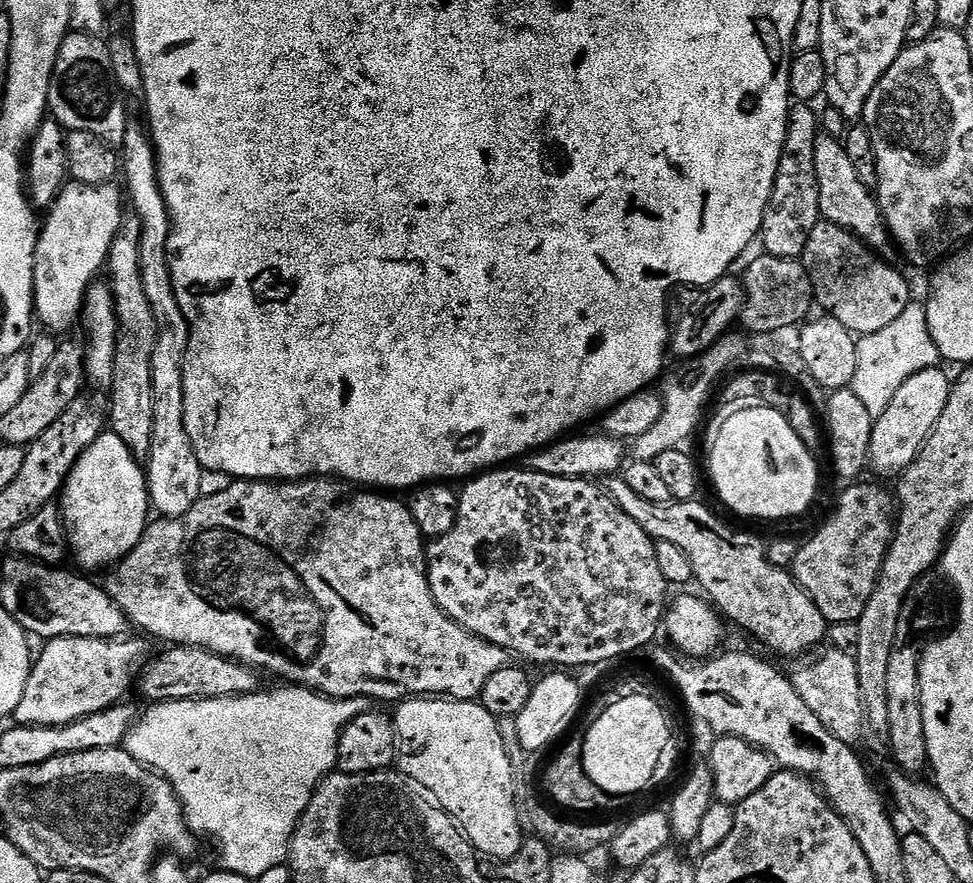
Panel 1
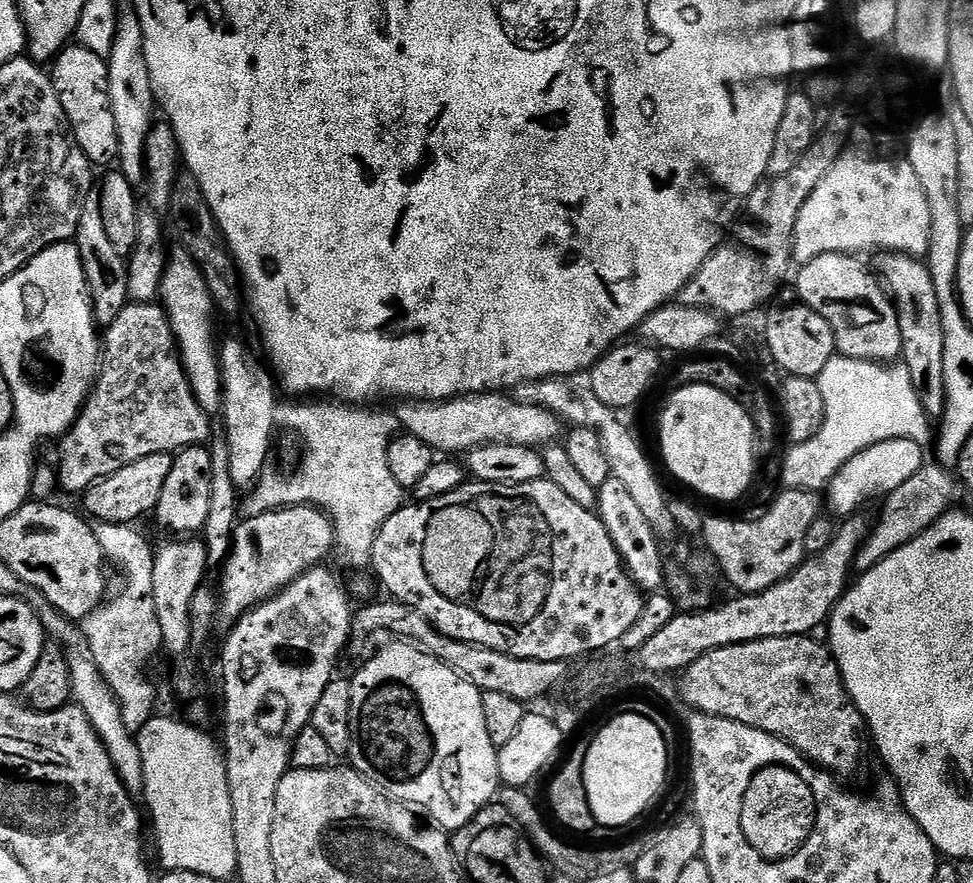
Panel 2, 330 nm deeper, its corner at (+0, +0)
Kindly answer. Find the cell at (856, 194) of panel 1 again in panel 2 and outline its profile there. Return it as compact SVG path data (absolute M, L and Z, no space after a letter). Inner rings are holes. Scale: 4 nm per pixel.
M881 252L875 257L875 260L876 264L874 263L874 271L877 277L879 277L879 279L886 285L887 291L890 293L896 306L896 313L898 314L898 330L902 334L902 350L900 351L902 363L905 368L910 370L910 378L914 382L914 390L922 402L922 410L924 411L925 415L928 416L929 421L939 421L940 415L944 413L944 407L946 406L946 376L942 370L942 358L946 354L946 334L942 330L942 310L940 309L940 304L938 302L938 294L934 288L934 278L930 276L930 270L928 269L927 263L925 263L923 259L915 256L907 256L901 252Z

